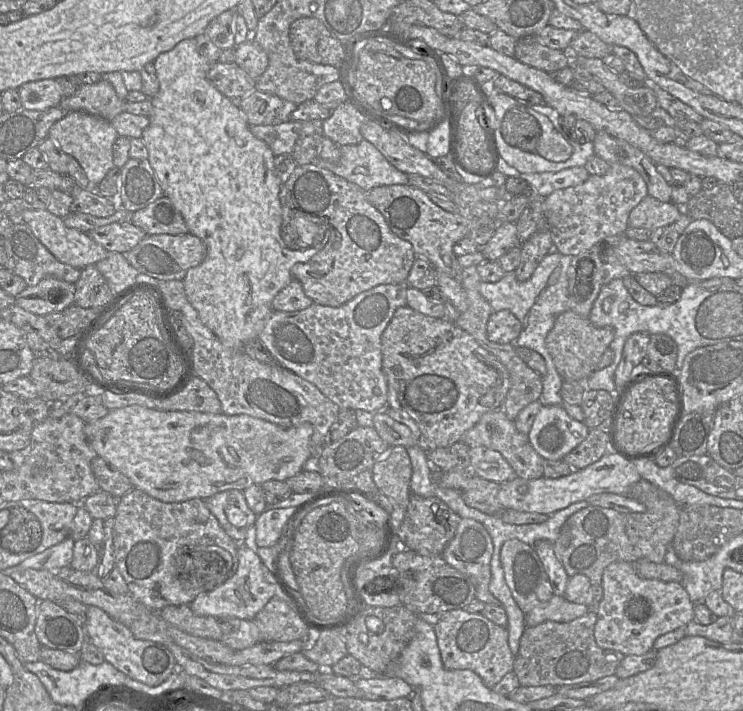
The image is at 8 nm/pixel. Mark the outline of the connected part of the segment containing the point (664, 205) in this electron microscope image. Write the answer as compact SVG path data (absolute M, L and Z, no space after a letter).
M646 195L632 209L628 218L628 227L646 228L654 231L659 227L675 223L683 209L671 202L662 202Z

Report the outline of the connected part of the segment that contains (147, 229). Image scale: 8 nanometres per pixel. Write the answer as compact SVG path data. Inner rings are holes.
M165 195L134 212L131 223L142 229L147 235L189 233L182 214Z

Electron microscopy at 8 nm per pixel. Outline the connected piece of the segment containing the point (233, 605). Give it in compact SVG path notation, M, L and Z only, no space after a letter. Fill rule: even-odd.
M238 544L238 567L235 574L212 591L199 594L189 605L195 615L252 620L274 597L274 586L266 580L266 567L256 552Z

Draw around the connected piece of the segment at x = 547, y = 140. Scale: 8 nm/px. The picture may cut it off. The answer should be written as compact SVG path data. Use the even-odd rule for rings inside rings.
M533 109L533 116L541 126L541 137L537 153L552 162L568 160L573 153L573 147L564 134L555 129L553 123L546 115Z

